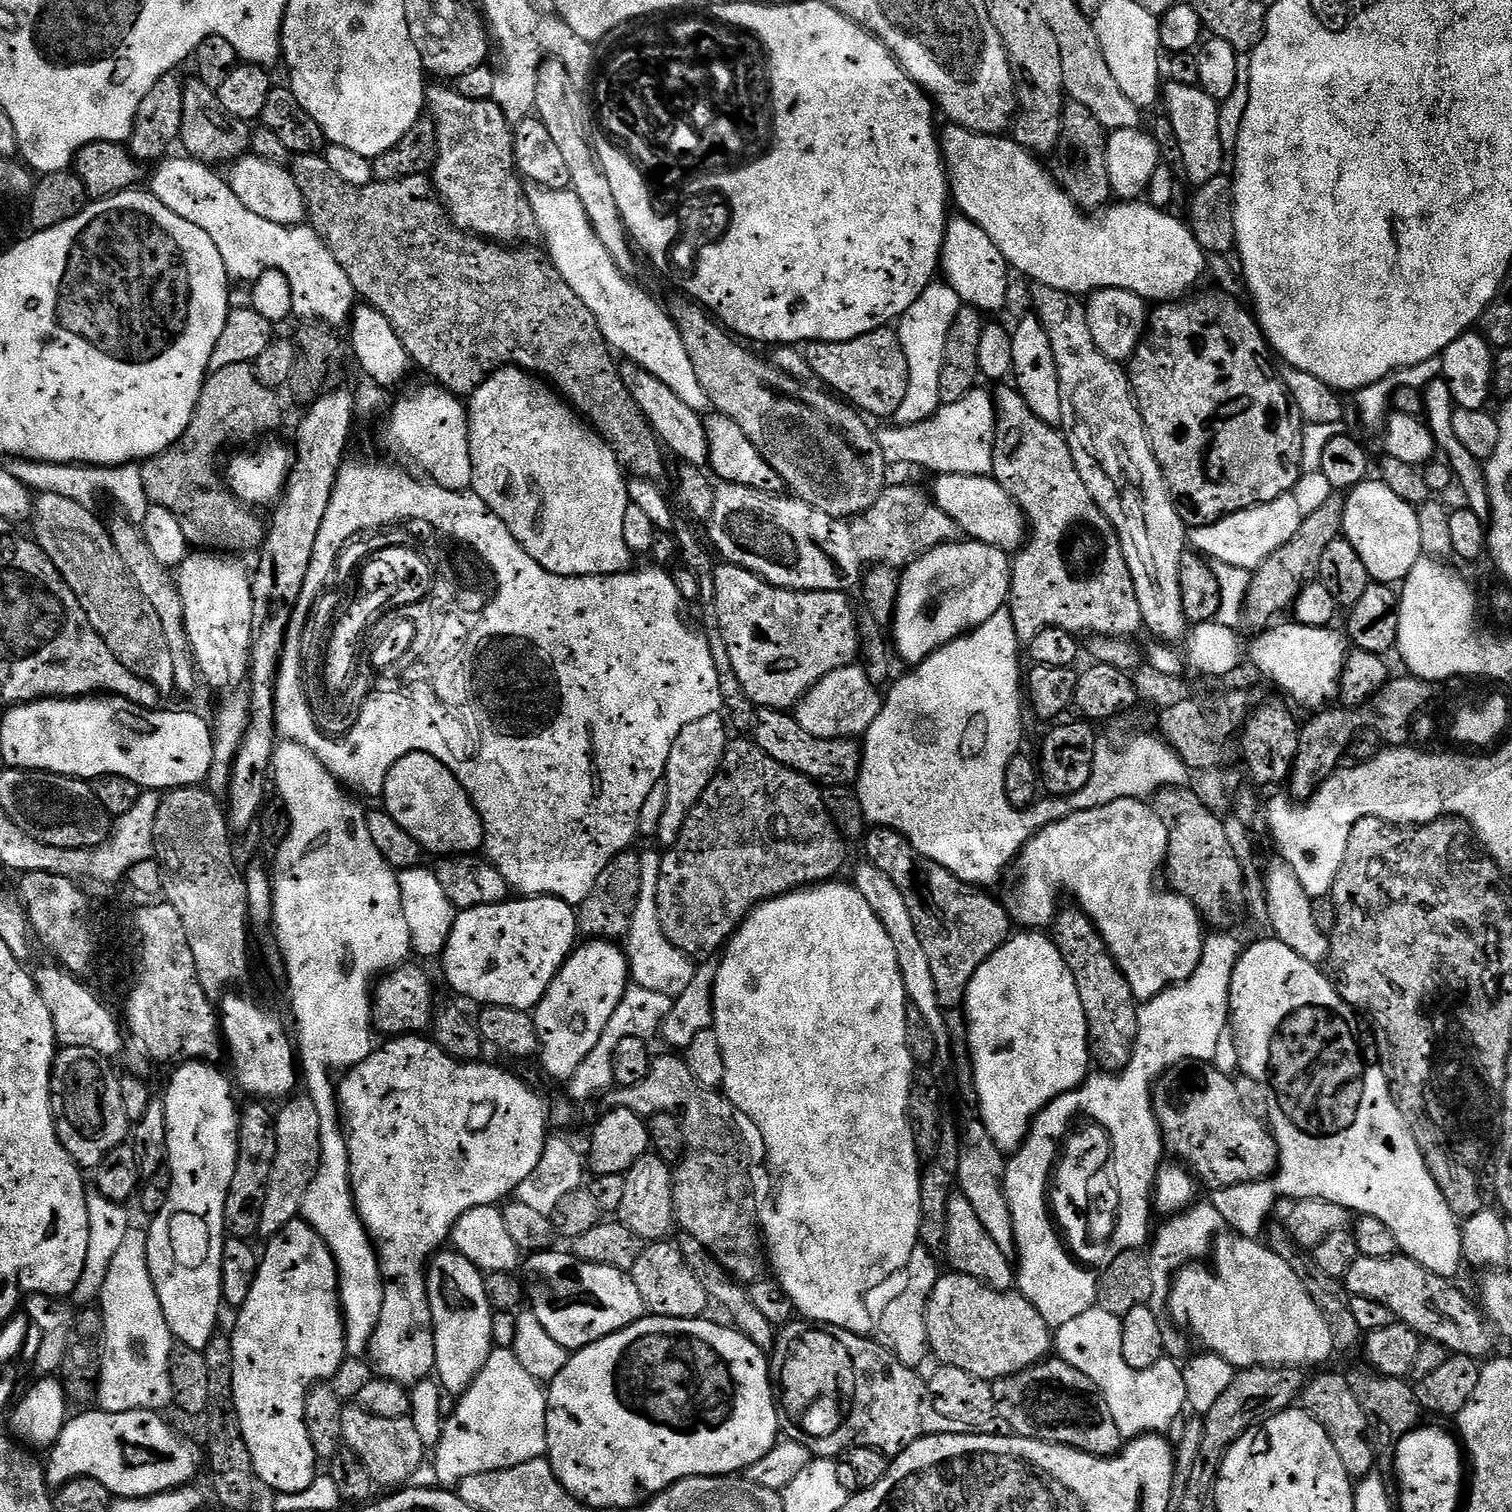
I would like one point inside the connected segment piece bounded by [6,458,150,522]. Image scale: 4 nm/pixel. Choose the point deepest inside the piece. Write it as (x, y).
(81, 483)

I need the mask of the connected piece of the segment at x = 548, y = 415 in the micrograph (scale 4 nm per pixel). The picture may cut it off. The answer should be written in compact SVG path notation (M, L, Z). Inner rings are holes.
M500 368L490 376L478 390L467 397L468 410L468 437L470 438L470 462L472 463L472 486L486 506L514 534L514 538L550 574L559 576L613 576L619 572L629 571L633 567L634 553L626 546L626 512L630 503L628 496L628 480L623 468L620 467L614 450L601 438L600 433L581 416L555 387L549 386L543 379L537 378L533 373L524 371L523 368Z

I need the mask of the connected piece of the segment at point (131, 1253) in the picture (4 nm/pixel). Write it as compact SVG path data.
M129 1227L125 1240L114 1253L110 1262L110 1271L100 1291L98 1301L100 1315L104 1318L104 1335L102 1337L102 1355L100 1358L100 1386L96 1389L96 1400L105 1412L129 1412L130 1410L164 1410L167 1404L173 1403L170 1386L170 1354L174 1337L162 1314L162 1302L154 1290L150 1278L148 1261L148 1234L143 1227Z

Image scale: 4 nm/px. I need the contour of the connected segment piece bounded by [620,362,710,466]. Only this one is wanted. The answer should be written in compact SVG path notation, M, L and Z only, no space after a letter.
M628 362L621 367L620 377L626 382L626 386L632 391L634 402L646 414L651 422L656 435L660 437L660 443L664 445L669 453L684 459L683 463L688 466L704 466L710 460L710 443L708 440L708 429L706 420L699 412L695 412L686 402L682 402L675 390L664 384L654 374L640 367L635 362Z

